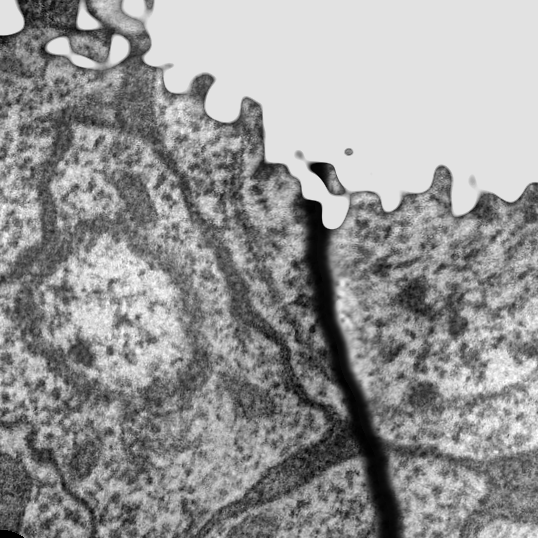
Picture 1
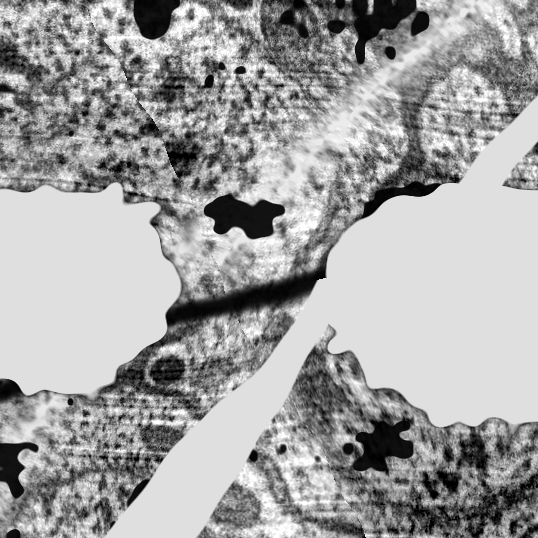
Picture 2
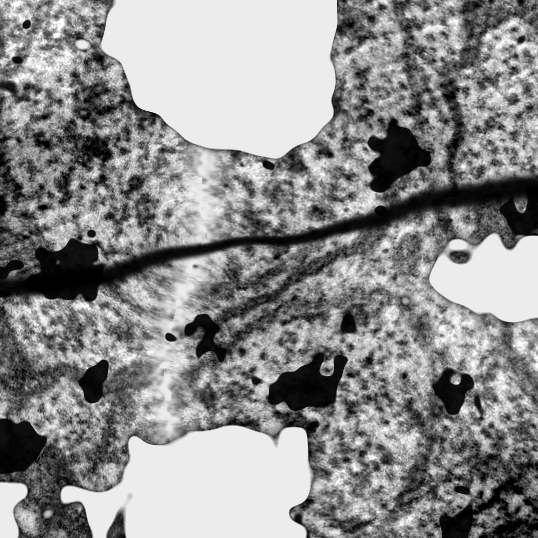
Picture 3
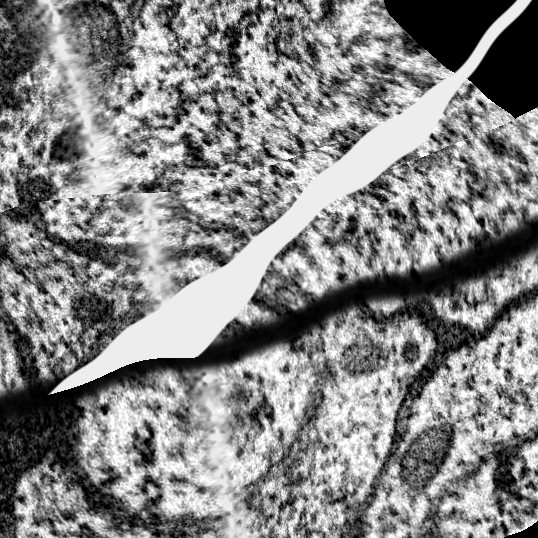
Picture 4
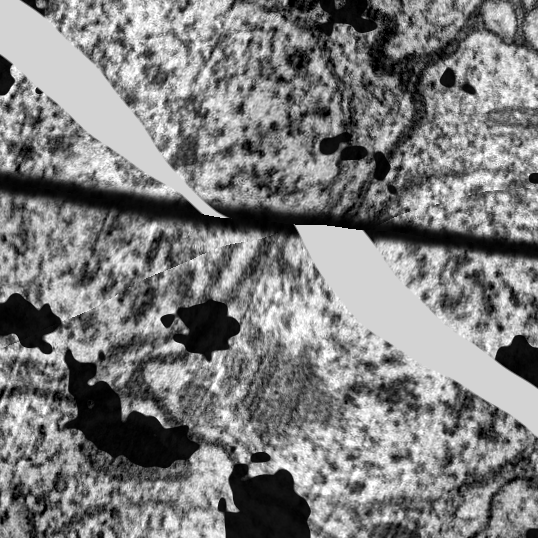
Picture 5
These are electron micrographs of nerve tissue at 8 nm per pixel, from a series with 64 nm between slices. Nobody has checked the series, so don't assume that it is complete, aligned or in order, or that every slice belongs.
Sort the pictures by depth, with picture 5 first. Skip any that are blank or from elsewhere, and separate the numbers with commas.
5, 2, 3, 4, 1

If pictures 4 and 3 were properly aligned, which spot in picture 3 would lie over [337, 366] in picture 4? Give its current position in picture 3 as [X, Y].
[393, 297]

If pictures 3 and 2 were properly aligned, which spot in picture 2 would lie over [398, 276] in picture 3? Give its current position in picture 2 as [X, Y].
[240, 360]

